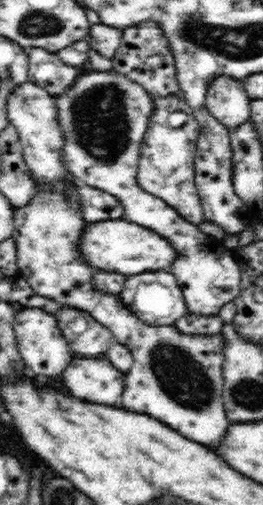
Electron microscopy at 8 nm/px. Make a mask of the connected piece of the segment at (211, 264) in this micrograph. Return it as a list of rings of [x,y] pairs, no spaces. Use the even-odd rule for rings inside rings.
[[[111,69],[84,74],[56,98],[67,133],[67,169],[81,184],[117,195],[125,205],[125,220],[153,228],[171,238],[169,241],[177,247],[179,258],[169,270],[177,277],[188,312],[215,314],[223,304],[233,301],[239,294],[242,279],[231,251],[235,246],[235,235],[222,241],[203,234],[198,225],[179,214],[165,199],[143,190],[137,182],[143,140],[154,118],[157,96],[143,83]]]

